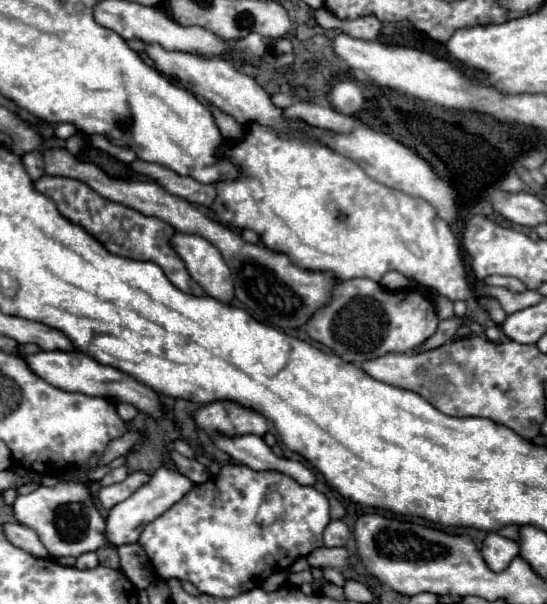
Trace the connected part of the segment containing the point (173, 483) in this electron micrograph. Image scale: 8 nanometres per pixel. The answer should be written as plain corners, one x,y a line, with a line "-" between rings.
159,467
153,475
151,481
147,485
143,485
141,489
137,489
131,497
127,497
125,501
117,503
107,517
107,527
105,527
105,537
111,545
119,547
119,545
129,545
129,543
137,543
141,531
145,529
147,523
151,523
153,519
157,519
159,515
163,515
171,505
175,505
177,501
181,501
181,497
193,487
193,483
181,475
179,471
171,471
165,467

